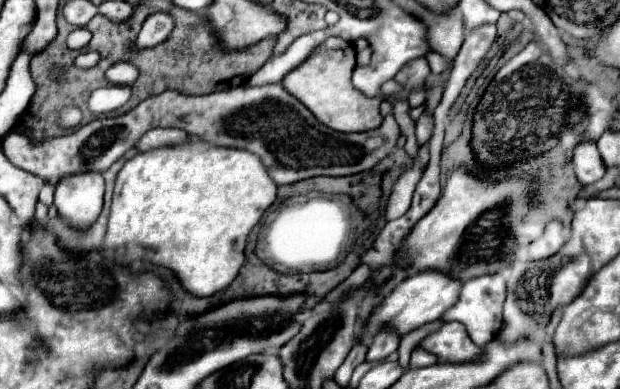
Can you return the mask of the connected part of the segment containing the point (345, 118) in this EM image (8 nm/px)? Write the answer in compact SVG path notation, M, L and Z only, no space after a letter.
M328 38L320 44L300 66L290 70L282 86L288 94L298 98L324 126L338 132L368 132L382 124L380 98L368 98L352 86L352 70L356 66L356 50L350 42L340 38Z

